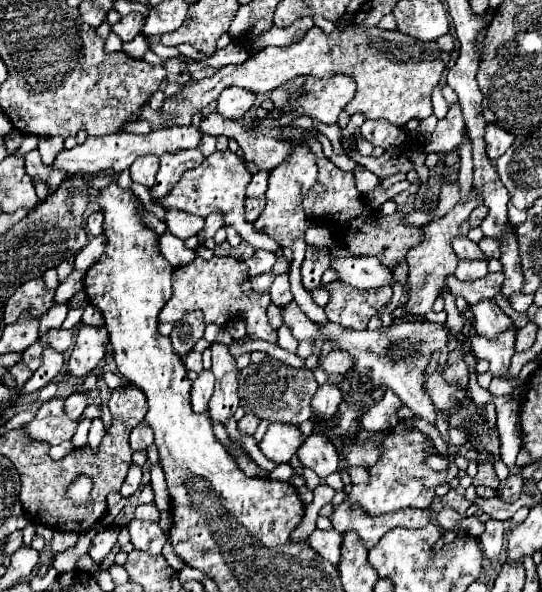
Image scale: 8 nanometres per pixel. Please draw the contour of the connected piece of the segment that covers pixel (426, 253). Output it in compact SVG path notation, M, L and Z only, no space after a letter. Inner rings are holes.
M472 192L468 202L464 202L464 204L458 202L444 218L436 218L436 220L426 224L426 240L422 240L420 246L414 246L414 250L410 250L410 254L406 254L406 262L408 262L408 300L402 306L404 312L414 314L414 316L424 316L432 310L432 304L438 298L442 284L446 282L446 278L450 274L454 274L454 270L458 266L458 258L452 250L452 240L468 234L468 230L470 230L468 216L478 204L482 204L482 200Z

